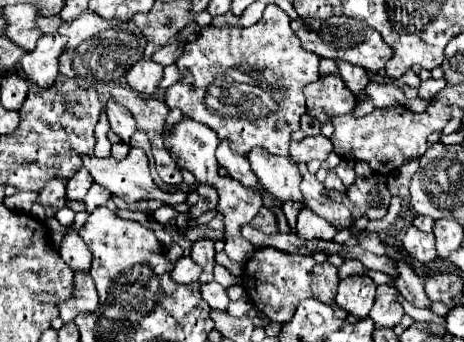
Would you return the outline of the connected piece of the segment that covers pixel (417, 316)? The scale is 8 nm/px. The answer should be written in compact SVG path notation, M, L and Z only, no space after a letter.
M401 296L400 301L402 302L405 313L415 321L434 322L437 325L442 325L445 322L445 318L435 315L429 308L417 308L406 300L403 300Z

